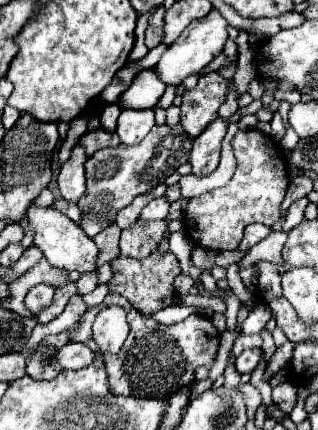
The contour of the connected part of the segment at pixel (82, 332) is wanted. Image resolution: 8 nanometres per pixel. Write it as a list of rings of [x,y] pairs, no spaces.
[[[99,304],[98,306],[94,306],[94,308],[88,308],[86,314],[80,318],[80,328],[78,328],[74,334],[70,334],[70,340],[72,340],[72,342],[82,342],[82,344],[86,344],[92,352],[98,352],[98,346],[96,346],[96,342],[94,342],[94,338],[92,338],[92,322],[94,322],[97,314],[105,308],[101,306],[102,304]]]

